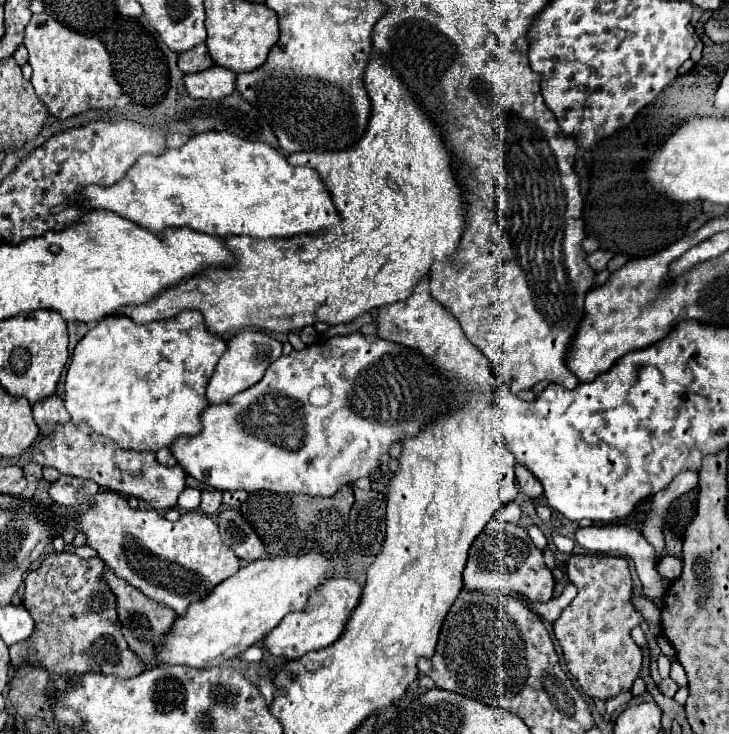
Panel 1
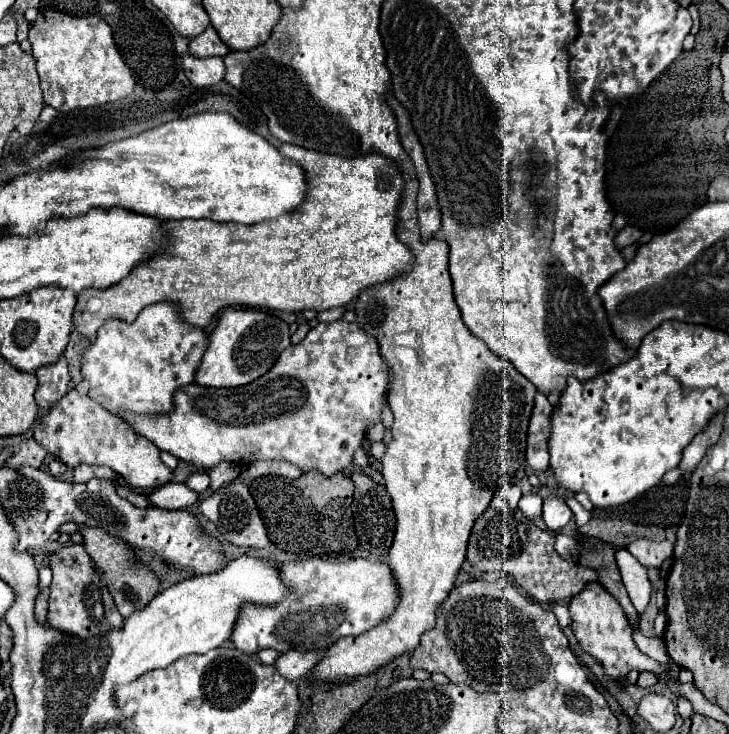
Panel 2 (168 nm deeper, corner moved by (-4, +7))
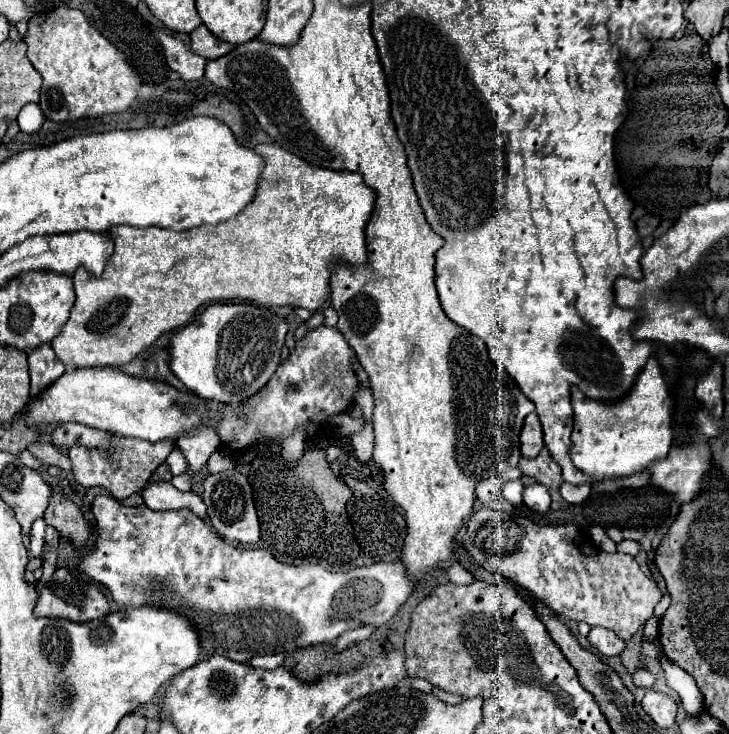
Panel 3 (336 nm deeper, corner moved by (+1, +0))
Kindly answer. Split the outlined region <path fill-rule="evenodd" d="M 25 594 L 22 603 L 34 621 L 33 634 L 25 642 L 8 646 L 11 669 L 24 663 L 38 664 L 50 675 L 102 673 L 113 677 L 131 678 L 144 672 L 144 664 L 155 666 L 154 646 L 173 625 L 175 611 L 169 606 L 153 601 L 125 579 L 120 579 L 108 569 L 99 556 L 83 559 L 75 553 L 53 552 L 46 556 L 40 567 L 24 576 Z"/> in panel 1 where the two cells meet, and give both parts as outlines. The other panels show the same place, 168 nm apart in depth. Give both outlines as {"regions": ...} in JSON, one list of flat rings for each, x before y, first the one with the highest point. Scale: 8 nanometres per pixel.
{"regions":[[[53,552,44,558,40,567,24,576,25,594,22,603,33,618,34,630,29,640,8,646,11,669,32,663,42,666,50,675,69,674,71,678,91,672,131,678,144,672,143,662,131,651,121,632,116,600,107,582,103,580,104,567,106,564,99,556,83,559,75,553]],[[107,566,104,567,103,580,107,582,107,586,116,600,121,632,123,632,129,648,138,657,144,659,144,662,154,667,154,646,161,642,162,637,173,625,174,617,176,617,175,611,163,603,149,599,149,597,141,593,136,587,133,587,128,581,120,579]]]}

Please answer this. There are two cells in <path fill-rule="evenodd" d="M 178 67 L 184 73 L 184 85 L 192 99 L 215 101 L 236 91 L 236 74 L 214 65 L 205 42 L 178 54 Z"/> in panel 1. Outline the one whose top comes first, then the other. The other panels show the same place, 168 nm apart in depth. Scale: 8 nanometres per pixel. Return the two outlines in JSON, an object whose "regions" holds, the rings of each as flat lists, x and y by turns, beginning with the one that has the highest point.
{"regions":[[[205,42,178,54,178,67,184,74,209,70,213,65,213,59,207,50]],[[213,65,211,69,184,74,184,85,192,99,215,101,224,99,236,91,236,74,224,67]]]}

